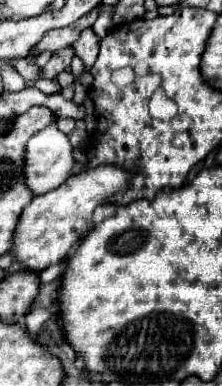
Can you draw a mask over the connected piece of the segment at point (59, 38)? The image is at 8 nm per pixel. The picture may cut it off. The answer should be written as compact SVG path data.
M73 26L59 28L59 30L51 30L51 32L45 34L43 40L35 46L35 50L33 50L35 56L31 56L31 60L35 60L35 58L37 58L41 52L45 52L45 50L49 50L49 52L57 52L59 48L67 48L67 46L71 46L71 44L77 40L77 36L79 36L79 30L75 30Z

